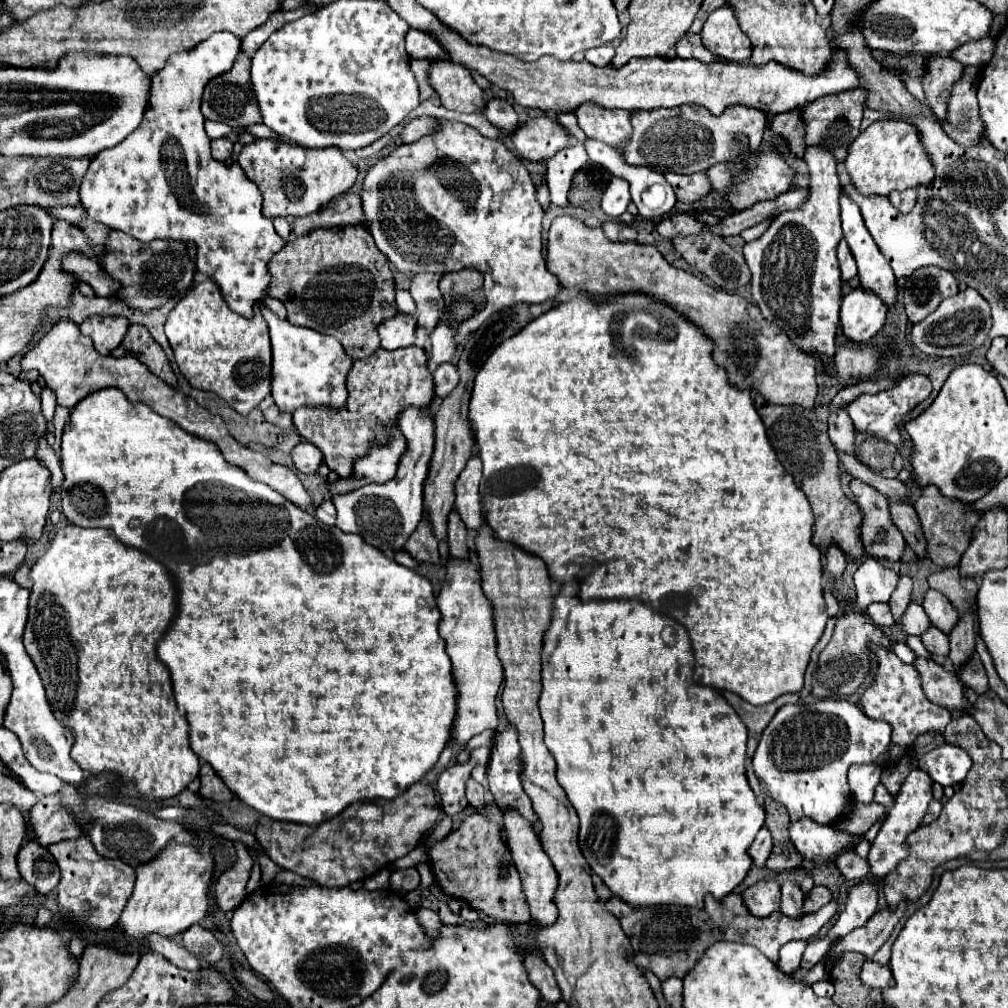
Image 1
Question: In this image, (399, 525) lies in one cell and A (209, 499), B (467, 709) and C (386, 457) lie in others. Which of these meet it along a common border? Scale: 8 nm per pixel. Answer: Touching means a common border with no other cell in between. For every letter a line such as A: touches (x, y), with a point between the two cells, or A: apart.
A: touches (363, 540)
B: apart
C: touches (386, 480)

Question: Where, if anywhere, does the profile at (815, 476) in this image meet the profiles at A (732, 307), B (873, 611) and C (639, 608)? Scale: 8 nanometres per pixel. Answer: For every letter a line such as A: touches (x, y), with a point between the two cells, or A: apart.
A: touches (782, 404)
B: apart
C: apart

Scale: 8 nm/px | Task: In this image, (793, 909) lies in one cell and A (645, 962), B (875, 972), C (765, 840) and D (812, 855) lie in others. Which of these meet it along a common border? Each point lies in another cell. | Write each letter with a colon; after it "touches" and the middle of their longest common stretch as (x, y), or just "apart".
A: touches (790, 916)
B: apart
C: apart
D: apart

